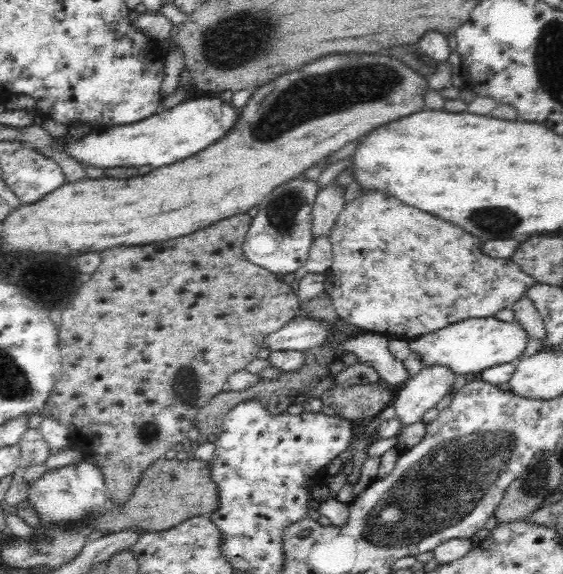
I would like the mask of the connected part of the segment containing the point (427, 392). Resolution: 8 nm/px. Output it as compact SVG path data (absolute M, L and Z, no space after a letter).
M423 367L415 378L411 378L403 389L396 392L391 403L397 419L401 421L401 430L395 434L397 440L405 427L422 421L425 412L436 408L443 397L449 396L456 378L447 367Z

